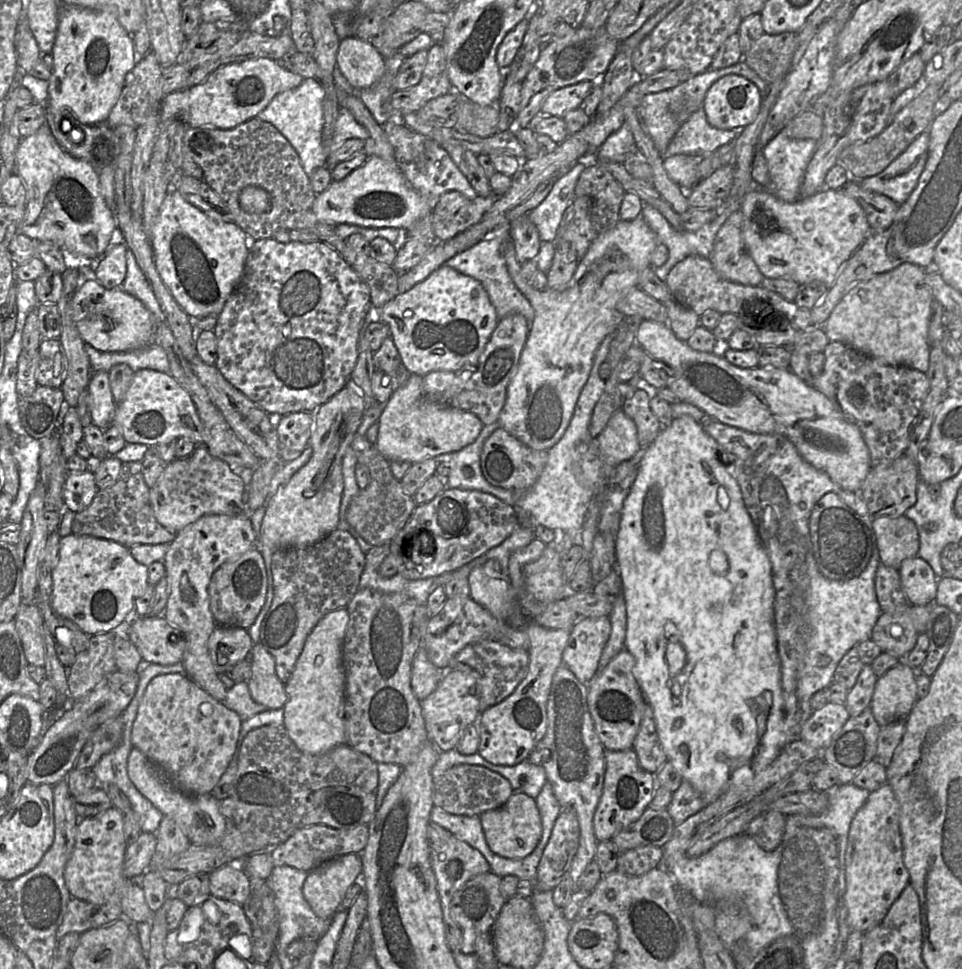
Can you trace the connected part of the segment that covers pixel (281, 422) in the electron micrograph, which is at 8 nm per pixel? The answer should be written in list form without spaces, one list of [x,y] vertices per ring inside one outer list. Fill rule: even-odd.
[[[298,411],[275,420],[275,428],[282,450],[303,452],[309,445],[313,415]]]

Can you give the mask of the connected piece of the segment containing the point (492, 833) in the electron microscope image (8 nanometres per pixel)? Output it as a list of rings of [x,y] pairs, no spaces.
[[[514,792],[502,807],[482,813],[480,820],[490,850],[508,859],[522,859],[530,855],[542,835],[542,822],[536,800],[522,792]]]

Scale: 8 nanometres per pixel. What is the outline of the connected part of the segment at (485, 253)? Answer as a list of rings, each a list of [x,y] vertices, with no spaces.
[[[505,225],[495,229],[479,243],[446,261],[445,265],[479,281],[486,290],[499,319],[510,314],[521,314],[529,323],[530,330],[535,311],[527,298],[514,284],[503,256],[504,248],[507,242],[510,241],[509,227],[510,225]]]

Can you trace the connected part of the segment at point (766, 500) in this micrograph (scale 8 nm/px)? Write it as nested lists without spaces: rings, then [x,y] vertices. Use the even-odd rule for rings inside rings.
[[[717,420],[703,423],[703,429],[719,446],[720,460],[737,481],[743,501],[772,566],[775,590],[774,623],[777,651],[781,665],[781,687],[785,706],[785,733],[789,744],[800,739],[800,730],[813,712],[811,697],[826,689],[833,681],[835,669],[842,657],[854,646],[871,639],[872,630],[881,615],[875,590],[875,576],[881,562],[877,543],[872,556],[860,575],[849,580],[830,580],[818,570],[810,538],[809,519],[816,503],[828,492],[840,489],[823,471],[806,462],[795,445],[779,434],[747,432]]]

